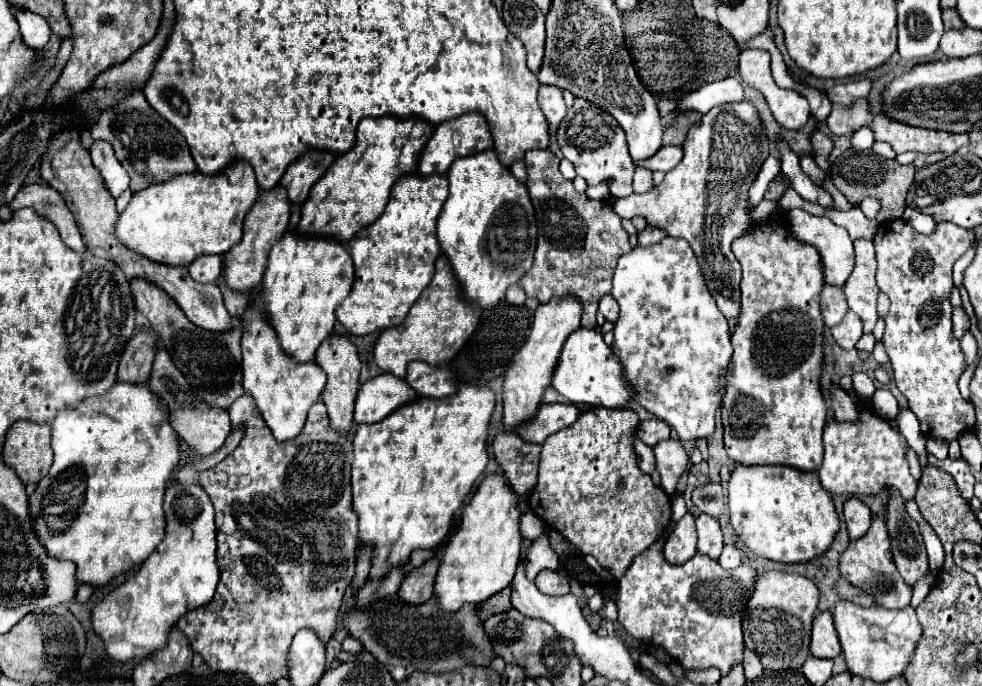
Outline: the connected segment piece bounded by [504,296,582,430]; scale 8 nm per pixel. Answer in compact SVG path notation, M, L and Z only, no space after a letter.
M560 296L552 298L546 304L540 304L534 312L534 324L524 348L514 356L514 362L506 370L504 380L504 424L510 430L516 430L522 422L530 420L538 406L544 390L548 388L548 380L552 376L552 368L560 356L560 348L564 338L570 336L576 328L580 328L582 316L582 302L576 296Z

